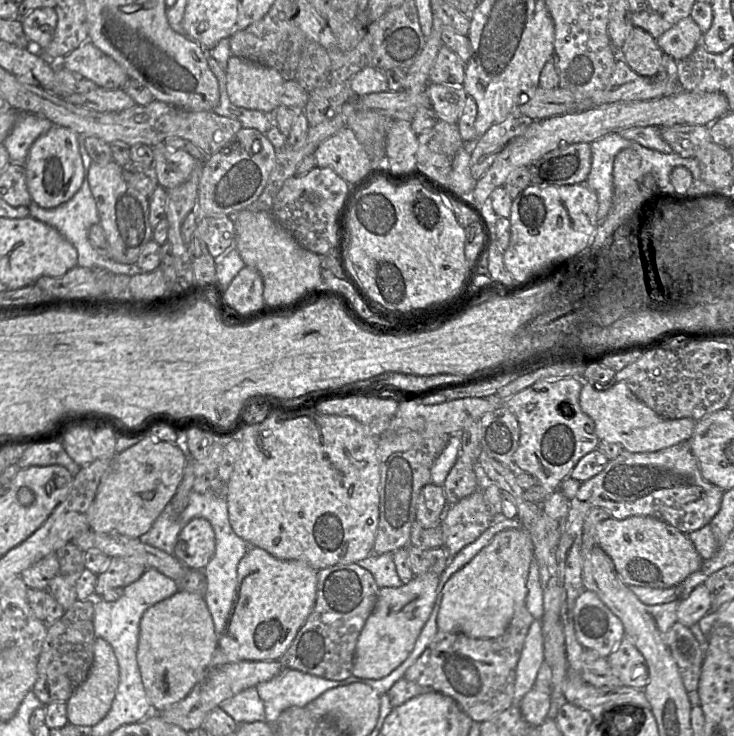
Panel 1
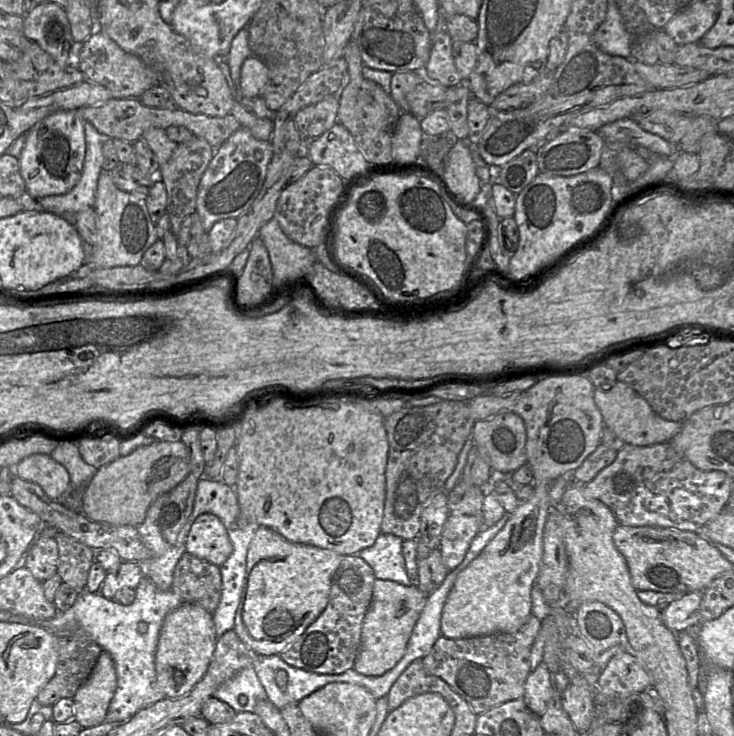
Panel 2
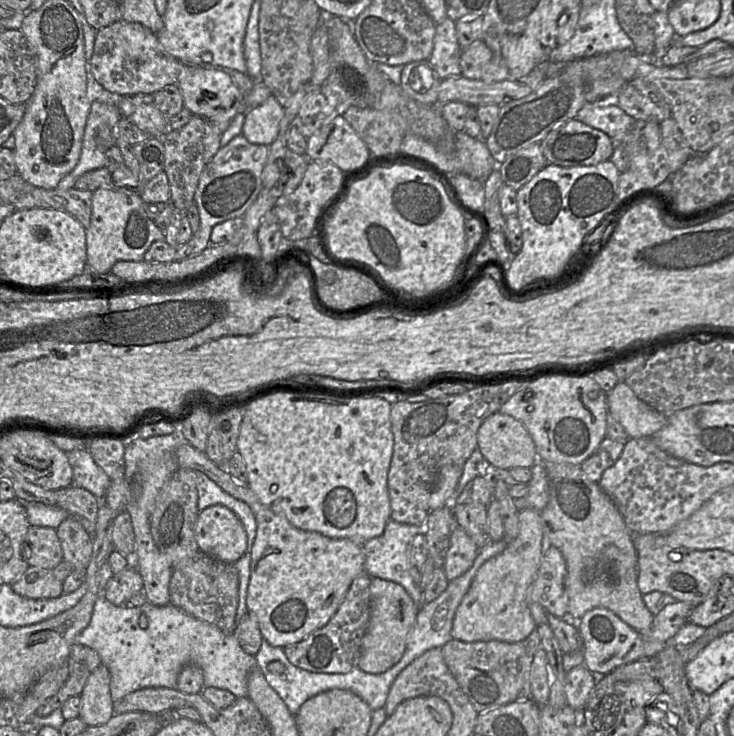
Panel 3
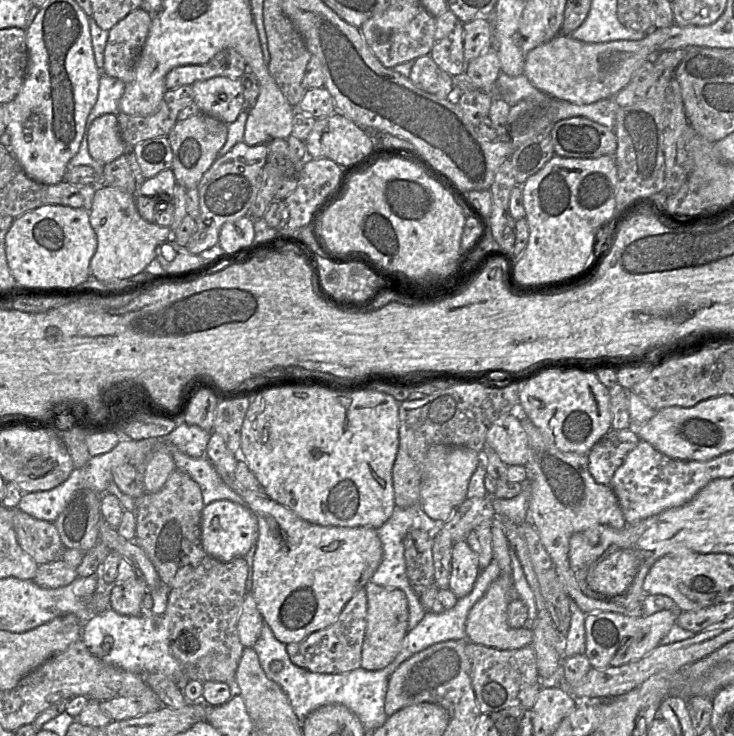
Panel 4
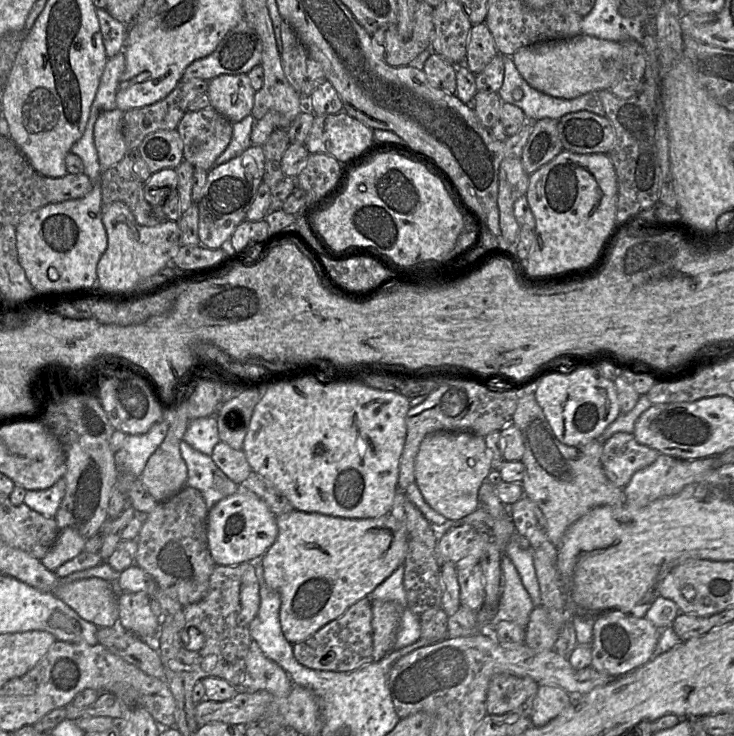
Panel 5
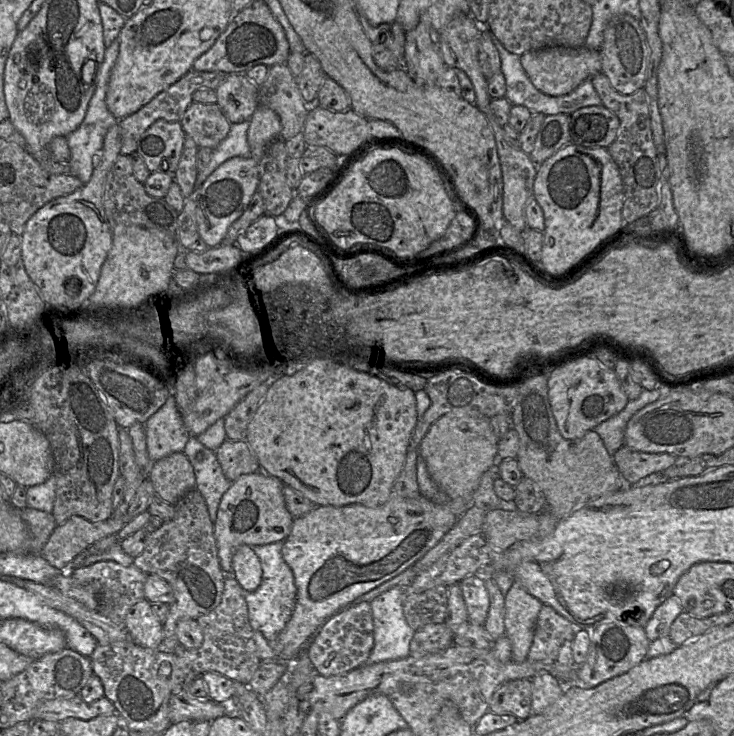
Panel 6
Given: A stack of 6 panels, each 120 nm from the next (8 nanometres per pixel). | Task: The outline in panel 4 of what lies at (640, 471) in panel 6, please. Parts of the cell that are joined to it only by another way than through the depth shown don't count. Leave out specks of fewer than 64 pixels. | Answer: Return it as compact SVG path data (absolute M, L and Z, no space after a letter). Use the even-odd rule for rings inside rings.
M611 429L588 451L588 470L595 482L610 485L616 469L640 441L633 430Z

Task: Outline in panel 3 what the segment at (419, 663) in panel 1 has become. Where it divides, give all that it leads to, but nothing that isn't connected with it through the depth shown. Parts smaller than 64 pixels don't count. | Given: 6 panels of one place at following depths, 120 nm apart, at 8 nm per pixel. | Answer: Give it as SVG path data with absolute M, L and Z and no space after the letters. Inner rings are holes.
M535 628L527 638L519 642L505 642L496 639L464 642L451 639L441 647L441 650L447 667L461 689L475 710L478 713L483 713L504 704L531 698L530 672L534 656L540 647L540 635Z

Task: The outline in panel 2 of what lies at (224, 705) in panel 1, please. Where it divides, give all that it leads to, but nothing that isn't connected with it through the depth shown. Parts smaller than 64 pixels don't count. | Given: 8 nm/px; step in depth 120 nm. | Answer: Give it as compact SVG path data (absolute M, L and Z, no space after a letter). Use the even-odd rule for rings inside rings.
M253 666L246 667L221 684L213 694L219 700L229 704L235 712L254 712L259 700L268 699L265 689L260 683Z

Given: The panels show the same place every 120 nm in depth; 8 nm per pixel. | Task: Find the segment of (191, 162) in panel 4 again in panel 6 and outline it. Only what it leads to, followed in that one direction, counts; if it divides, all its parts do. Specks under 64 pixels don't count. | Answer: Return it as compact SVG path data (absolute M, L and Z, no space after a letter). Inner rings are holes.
M192 102L181 121L185 137L190 137L199 148L214 150L228 135L231 123L219 106Z

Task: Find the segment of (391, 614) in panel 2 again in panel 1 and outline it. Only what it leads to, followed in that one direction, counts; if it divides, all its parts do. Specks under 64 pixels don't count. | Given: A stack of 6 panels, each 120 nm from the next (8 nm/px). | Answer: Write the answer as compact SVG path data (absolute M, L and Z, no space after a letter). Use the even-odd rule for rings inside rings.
M433 572L416 575L400 587L379 588L376 604L359 634L352 675L380 679L397 668L412 651L436 598L440 576Z

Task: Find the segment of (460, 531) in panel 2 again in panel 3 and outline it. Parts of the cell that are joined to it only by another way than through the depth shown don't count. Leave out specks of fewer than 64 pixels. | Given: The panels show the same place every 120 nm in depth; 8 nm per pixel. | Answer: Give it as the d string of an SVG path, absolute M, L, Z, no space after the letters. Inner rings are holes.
M455 525L443 565L447 579L450 581L465 573L472 566L479 549L463 528Z

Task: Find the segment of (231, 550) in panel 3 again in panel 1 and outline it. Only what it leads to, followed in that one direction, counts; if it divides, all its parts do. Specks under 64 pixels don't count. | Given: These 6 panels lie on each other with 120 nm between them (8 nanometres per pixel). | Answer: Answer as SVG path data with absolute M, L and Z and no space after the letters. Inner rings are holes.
M193 518L181 530L174 556L189 569L203 570L215 554L215 532L205 518Z

